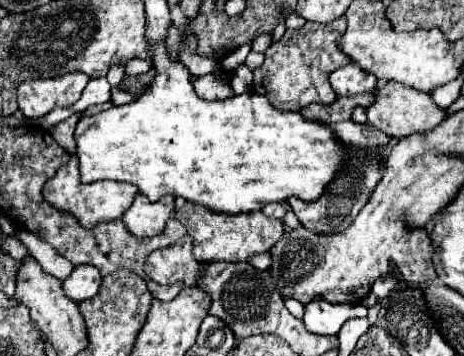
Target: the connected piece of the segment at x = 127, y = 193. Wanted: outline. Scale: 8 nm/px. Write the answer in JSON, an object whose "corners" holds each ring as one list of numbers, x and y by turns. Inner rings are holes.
{"corners":[[71,156,71,160,61,166,53,178,49,178,45,182,43,188,43,196,49,204,53,204,59,210,67,210,73,216,77,216,79,224,83,228,93,228,99,222,109,222,109,220,117,220,123,216,123,212,133,204,135,196,137,196,137,186,133,184,119,184,119,182,91,182,91,184,83,184,79,178,79,160,75,156]]}

